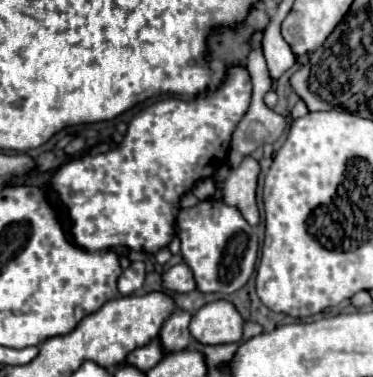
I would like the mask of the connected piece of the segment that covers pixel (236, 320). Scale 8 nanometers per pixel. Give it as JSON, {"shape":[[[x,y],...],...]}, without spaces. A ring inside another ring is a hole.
{"shape":[[[213,301],[193,315],[189,331],[203,345],[237,343],[243,335],[243,319],[233,303]]]}

